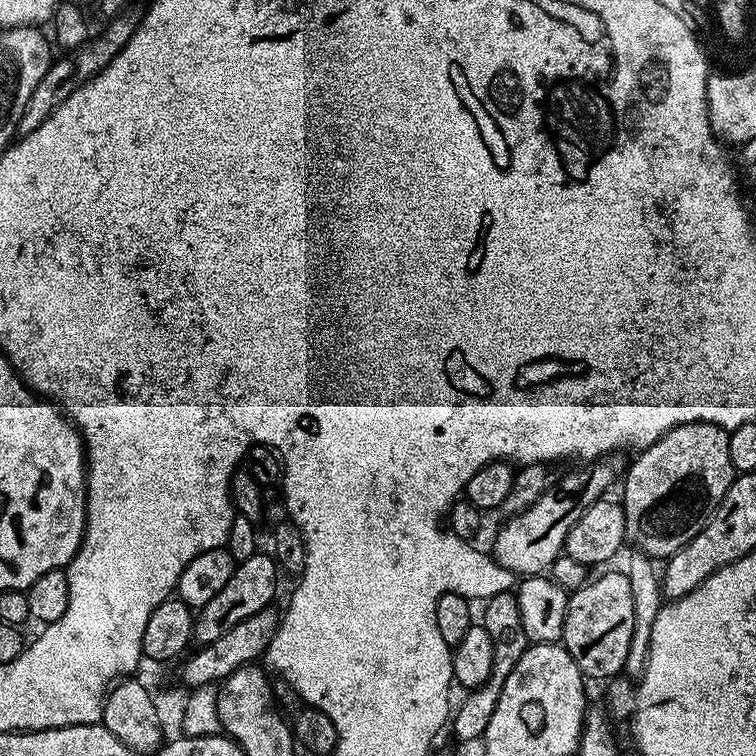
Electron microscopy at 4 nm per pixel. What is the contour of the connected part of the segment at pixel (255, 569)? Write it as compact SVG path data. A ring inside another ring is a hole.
M257 551L250 558L239 561L230 574L230 582L206 602L206 606L198 609L194 616L194 640L197 645L203 646L214 642L214 638L222 638L226 630L234 630L238 622L246 622L250 614L258 614L258 610L269 607L275 598L275 584L278 579L278 565L266 553Z

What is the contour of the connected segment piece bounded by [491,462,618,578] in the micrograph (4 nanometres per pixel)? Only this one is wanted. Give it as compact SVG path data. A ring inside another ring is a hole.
M592 462L580 466L577 472L572 472L558 486L548 491L520 516L505 521L500 527L496 541L493 542L491 555L508 572L517 572L517 577L539 576L547 573L552 564L564 552L564 543L570 534L570 526L582 518L584 511L605 495L604 492L612 483L617 483L618 472L608 462Z

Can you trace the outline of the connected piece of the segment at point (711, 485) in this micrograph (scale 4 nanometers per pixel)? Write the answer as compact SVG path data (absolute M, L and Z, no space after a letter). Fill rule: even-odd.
M699 420L693 424L679 424L677 428L671 428L662 438L658 438L658 442L654 442L648 448L643 449L639 453L640 456L628 468L628 473L623 473L622 484L624 480L624 497L622 503L624 506L624 521L626 522L626 530L624 531L625 541L633 549L647 553L652 558L667 558L673 556L675 552L682 546L690 543L699 532L708 525L708 519L714 514L714 510L722 502L722 498L726 494L726 490L732 484L734 479L734 469L730 462L730 446L728 445L728 432L725 429L720 429L721 425L716 422L709 422L706 420Z

